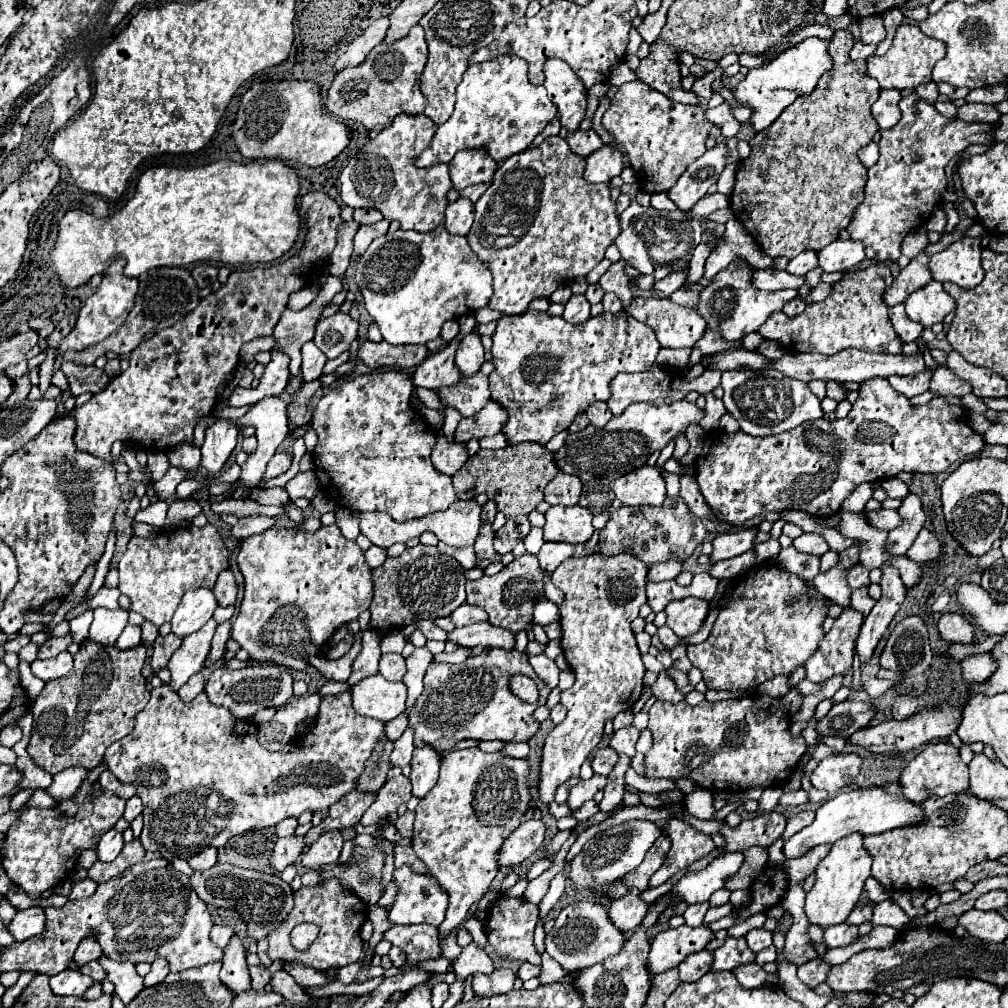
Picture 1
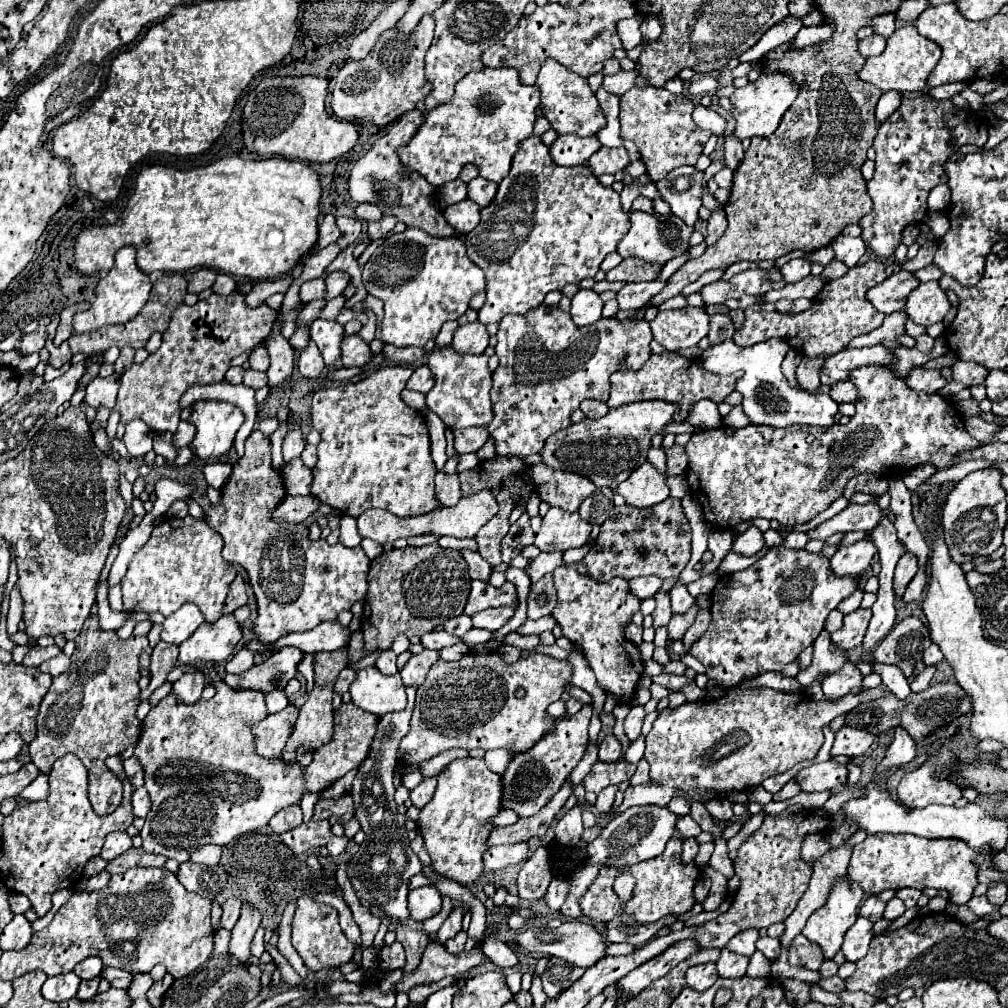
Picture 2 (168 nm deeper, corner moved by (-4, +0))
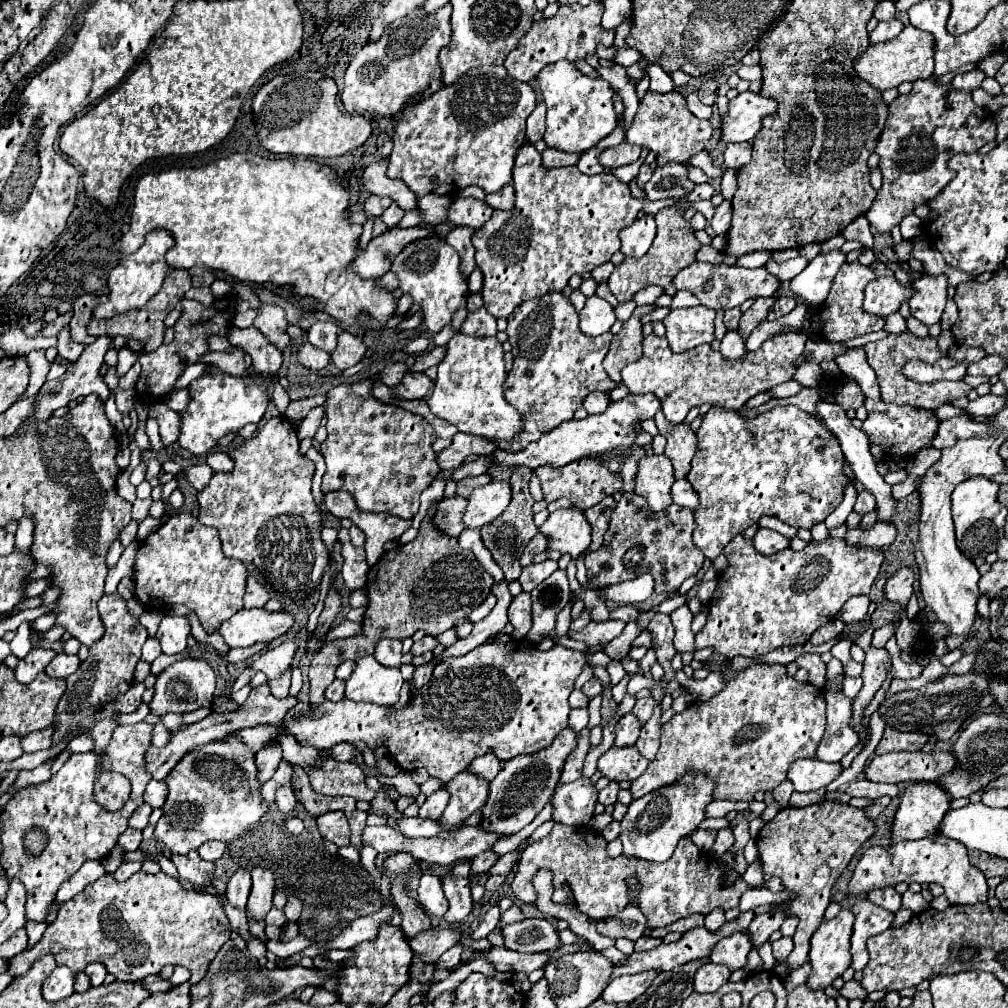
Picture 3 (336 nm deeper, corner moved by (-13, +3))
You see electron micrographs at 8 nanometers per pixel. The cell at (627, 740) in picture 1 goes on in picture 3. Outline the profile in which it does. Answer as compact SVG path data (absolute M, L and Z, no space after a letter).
M642 698L632 708L632 714L640 720L640 724L646 724L652 718L652 710L654 710L654 700L652 698Z

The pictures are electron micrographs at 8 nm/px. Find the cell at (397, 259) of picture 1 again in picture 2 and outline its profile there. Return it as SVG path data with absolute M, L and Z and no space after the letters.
M407 229L375 249L363 267L363 285L369 295L385 303L383 343L423 347L437 337L445 321L459 319L469 309L469 299L485 287L485 273L469 261L463 237L439 239L421 229Z

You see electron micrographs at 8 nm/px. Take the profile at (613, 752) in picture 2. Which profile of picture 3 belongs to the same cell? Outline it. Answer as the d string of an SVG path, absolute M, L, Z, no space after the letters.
M624 714L624 716L618 720L616 728L614 728L614 734L616 734L614 746L616 746L616 748L634 746L636 738L638 738L638 734L640 734L640 728L642 728L642 726L640 726L640 722L636 722L636 716L634 716L634 714Z

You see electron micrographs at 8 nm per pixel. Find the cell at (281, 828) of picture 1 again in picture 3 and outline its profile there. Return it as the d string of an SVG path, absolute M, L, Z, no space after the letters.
M280 788L280 790L276 792L276 804L278 804L278 810L280 810L282 814L290 816L290 814L294 814L298 800L296 800L296 796L294 796L294 792L292 792L290 788Z

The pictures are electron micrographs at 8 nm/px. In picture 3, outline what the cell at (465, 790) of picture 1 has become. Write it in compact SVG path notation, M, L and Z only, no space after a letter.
M462 770L450 782L446 782L444 788L450 794L450 802L438 818L438 824L442 828L440 834L450 836L466 826L464 822L468 816L484 808L490 792L490 782L470 770Z

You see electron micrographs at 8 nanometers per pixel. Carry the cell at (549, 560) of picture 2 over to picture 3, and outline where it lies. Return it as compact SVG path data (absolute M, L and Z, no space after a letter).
M544 560L540 564L524 566L522 574L518 578L520 584L522 584L522 590L524 592L532 592L540 582L544 582L544 578L548 578L556 570L558 570L558 562L554 562L554 560Z

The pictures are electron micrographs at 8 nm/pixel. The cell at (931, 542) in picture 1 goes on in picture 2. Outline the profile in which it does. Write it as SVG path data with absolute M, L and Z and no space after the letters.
M905 553L895 569L895 577L893 577L893 591L895 597L901 597L909 585L909 581L913 579L913 575L917 573L917 557L911 553Z

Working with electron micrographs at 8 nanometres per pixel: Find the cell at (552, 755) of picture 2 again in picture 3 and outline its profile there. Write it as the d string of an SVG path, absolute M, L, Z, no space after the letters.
M566 726L556 736L552 746L548 746L540 752L534 752L534 754L520 754L508 762L504 762L502 770L490 784L488 804L484 806L484 812L482 812L482 816L484 816L482 826L492 832L498 832L498 834L516 834L524 826L528 826L536 818L536 814L552 800L552 794L562 776L564 762L576 746L578 746L578 732L572 730L570 726Z

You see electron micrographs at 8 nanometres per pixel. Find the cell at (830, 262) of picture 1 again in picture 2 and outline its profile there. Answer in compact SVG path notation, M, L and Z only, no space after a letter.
M839 235L831 243L831 247L835 251L835 259L843 261L847 267L855 267L867 251L863 239L853 239L853 237L845 237L845 235Z

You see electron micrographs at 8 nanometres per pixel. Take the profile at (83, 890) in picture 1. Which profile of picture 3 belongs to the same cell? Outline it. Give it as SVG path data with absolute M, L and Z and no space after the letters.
M122 862L122 864L118 866L118 870L112 872L112 878L116 878L116 880L128 880L128 878L130 878L132 874L136 874L140 868L142 868L140 862Z

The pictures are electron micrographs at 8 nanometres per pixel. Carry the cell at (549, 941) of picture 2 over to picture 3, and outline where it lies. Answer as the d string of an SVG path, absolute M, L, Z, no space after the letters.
M526 918L502 928L504 946L518 952L548 952L562 944L558 930L546 918Z

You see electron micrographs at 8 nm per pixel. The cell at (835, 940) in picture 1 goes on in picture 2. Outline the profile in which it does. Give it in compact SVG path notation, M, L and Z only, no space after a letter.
M859 915L855 925L845 933L845 941L841 947L847 961L857 963L861 957L865 957L871 939L873 939L873 923Z

